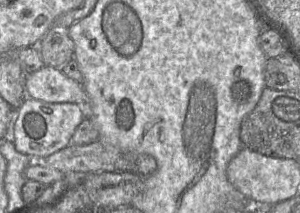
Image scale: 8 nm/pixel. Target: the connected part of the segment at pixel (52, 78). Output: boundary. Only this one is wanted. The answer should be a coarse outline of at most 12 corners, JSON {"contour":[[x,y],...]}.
{"contour":[[61,68],[27,75],[29,97],[87,105],[84,87]]}

